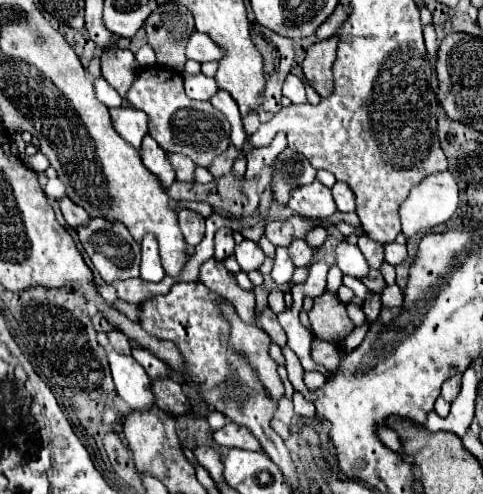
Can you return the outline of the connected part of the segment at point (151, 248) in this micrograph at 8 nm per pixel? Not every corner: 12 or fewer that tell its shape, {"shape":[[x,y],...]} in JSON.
{"shape":[[152,234],[142,240],[140,278],[160,282],[158,242]]}

